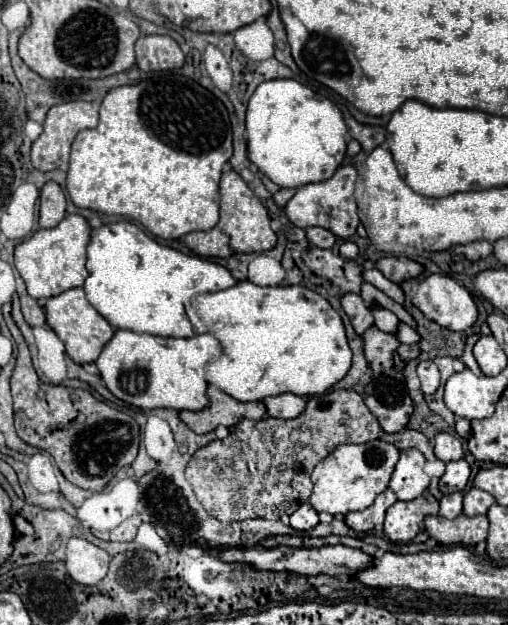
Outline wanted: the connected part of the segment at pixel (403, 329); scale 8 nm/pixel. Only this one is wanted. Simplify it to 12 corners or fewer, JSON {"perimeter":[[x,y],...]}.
{"perimeter":[[404,322],[398,324],[396,336],[404,344],[418,344],[418,332]]}

